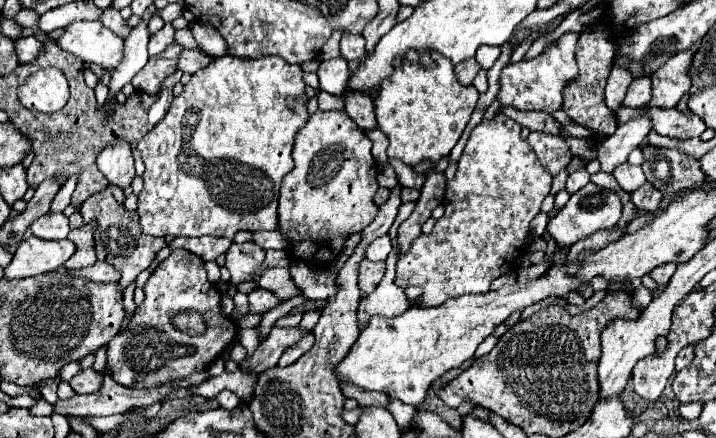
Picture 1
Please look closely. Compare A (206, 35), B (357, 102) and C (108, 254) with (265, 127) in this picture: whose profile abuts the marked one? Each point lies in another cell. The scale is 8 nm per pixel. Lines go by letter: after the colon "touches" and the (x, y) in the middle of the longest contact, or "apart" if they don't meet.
A: touches (221, 56)
B: apart
C: touches (143, 230)

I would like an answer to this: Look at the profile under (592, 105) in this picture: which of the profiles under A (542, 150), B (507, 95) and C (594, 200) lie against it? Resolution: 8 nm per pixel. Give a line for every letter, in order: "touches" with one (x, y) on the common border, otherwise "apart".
A: apart
B: touches (577, 72)
C: apart

